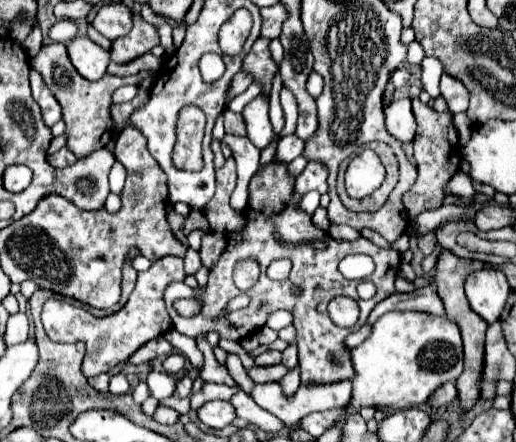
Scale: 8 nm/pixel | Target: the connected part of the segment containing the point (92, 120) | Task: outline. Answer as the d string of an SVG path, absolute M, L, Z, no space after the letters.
M51 42L41 48L37 58L33 58L35 70L43 76L47 88L53 92L55 100L63 108L63 122L65 122L65 136L67 136L67 148L77 156L77 160L85 158L87 154L105 148L107 142L113 136L113 122L109 116L109 106L111 106L111 94L123 86L123 84L139 84L141 76L113 76L105 74L103 78L91 82L79 76L79 72L71 66L71 60L67 58L65 44L61 42Z

